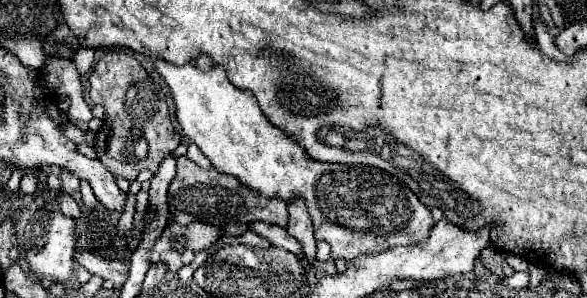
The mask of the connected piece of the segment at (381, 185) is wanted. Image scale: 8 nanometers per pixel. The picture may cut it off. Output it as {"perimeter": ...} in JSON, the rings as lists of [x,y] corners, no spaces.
{"perimeter":[[[156,59],[154,67],[172,91],[176,117],[188,141],[198,145],[200,151],[210,159],[210,163],[220,173],[238,177],[244,185],[248,185],[250,189],[258,191],[264,197],[282,197],[288,203],[296,197],[302,197],[312,217],[314,235],[316,239],[324,239],[330,243],[332,259],[350,261],[358,255],[374,255],[396,245],[416,245],[428,239],[430,229],[434,227],[432,215],[428,209],[424,209],[420,199],[398,177],[376,167],[332,165],[332,163],[312,161],[304,153],[304,149],[298,143],[294,143],[294,139],[286,137],[278,127],[274,127],[264,117],[250,91],[236,89],[228,81],[222,65],[214,65],[210,71],[200,71],[194,63],[186,63],[178,67],[164,59]]]}

